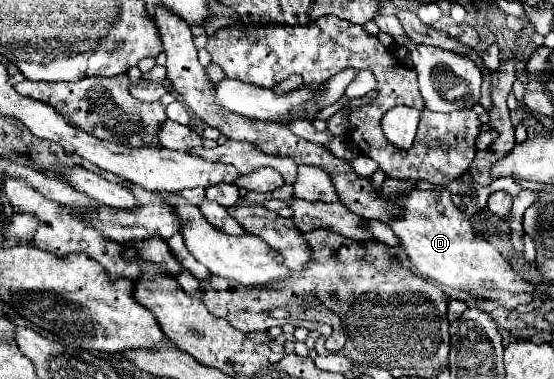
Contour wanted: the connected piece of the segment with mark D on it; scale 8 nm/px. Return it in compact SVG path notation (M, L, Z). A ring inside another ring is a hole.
M412 190L408 196L392 200L404 206L406 218L390 226L406 246L414 272L422 278L432 278L458 292L470 292L480 286L508 292L534 292L534 286L512 268L508 250L504 250L508 240L496 242L492 236L480 236L472 226L472 218L452 204L448 190Z

